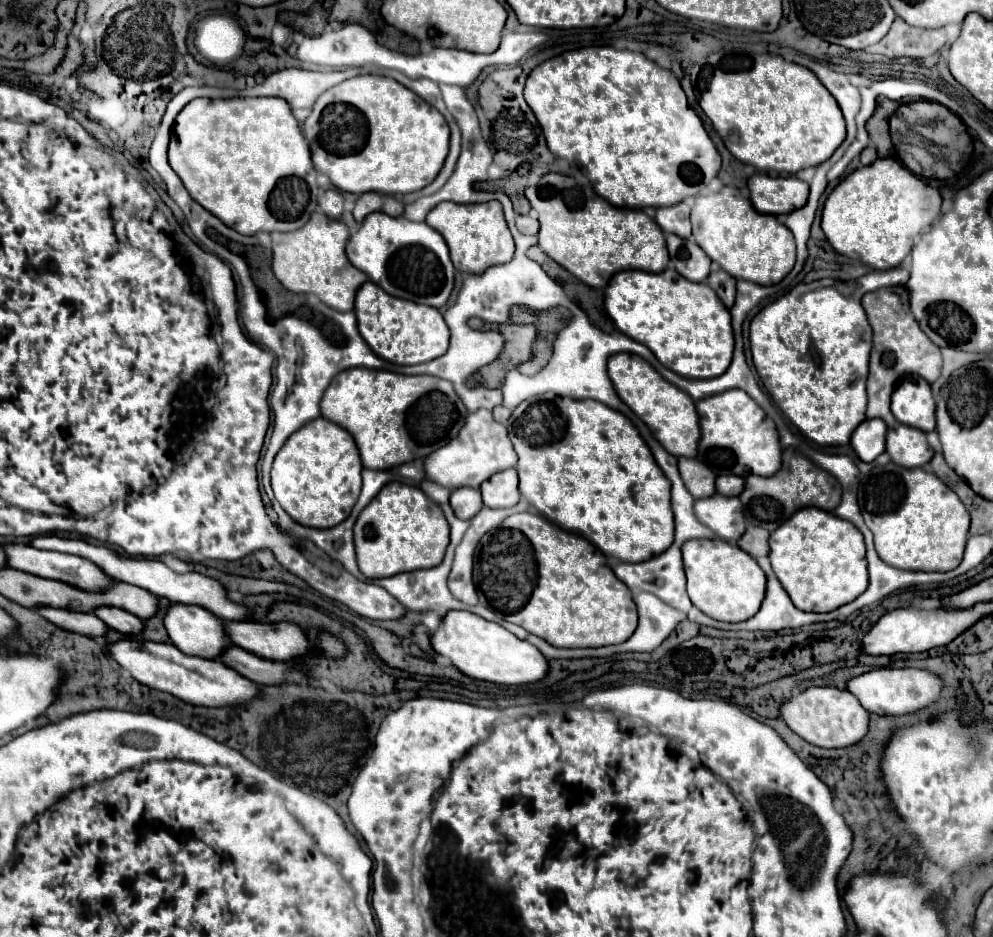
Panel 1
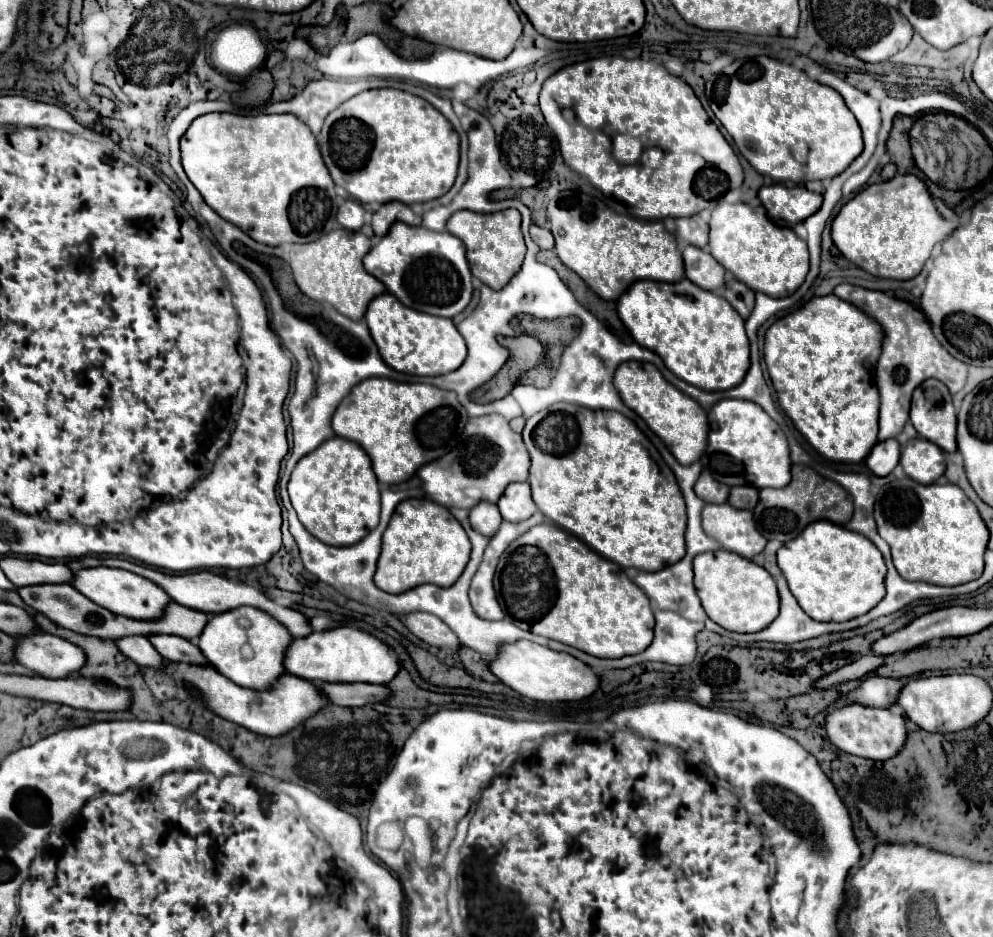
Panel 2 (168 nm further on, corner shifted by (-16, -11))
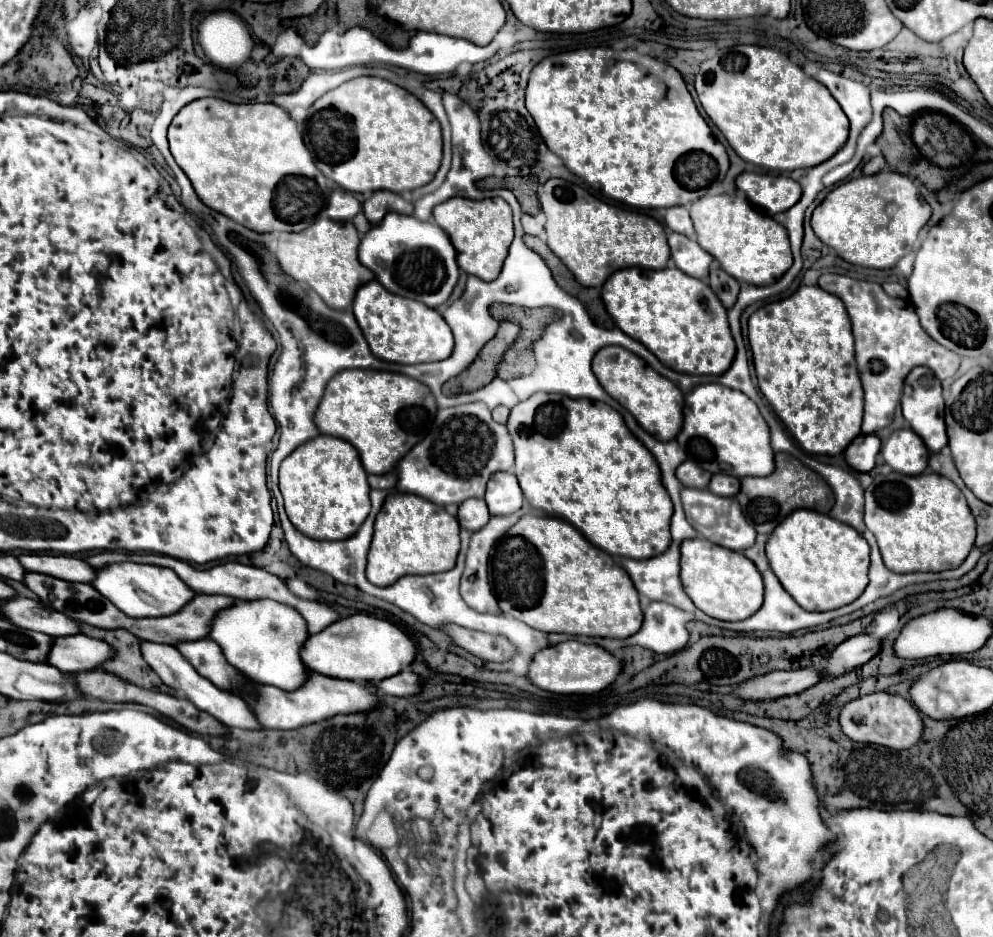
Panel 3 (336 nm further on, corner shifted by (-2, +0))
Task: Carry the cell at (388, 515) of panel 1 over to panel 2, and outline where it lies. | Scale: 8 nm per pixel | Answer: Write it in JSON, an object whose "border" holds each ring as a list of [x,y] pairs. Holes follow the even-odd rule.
{"border":[[[428,498],[400,502],[382,536],[382,552],[374,582],[380,590],[402,594],[420,584],[452,586],[470,558],[470,540],[460,522],[440,504]]]}

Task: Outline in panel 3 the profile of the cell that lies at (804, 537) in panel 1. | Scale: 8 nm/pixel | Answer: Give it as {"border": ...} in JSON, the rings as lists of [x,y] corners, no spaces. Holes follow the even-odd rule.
{"border":[[[812,509],[790,513],[766,541],[774,575],[806,611],[830,611],[858,599],[868,585],[868,551],[870,547],[858,531]]]}

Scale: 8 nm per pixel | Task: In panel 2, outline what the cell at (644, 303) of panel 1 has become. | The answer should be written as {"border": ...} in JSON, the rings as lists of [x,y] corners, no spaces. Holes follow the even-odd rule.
{"border":[[[682,278],[672,284],[638,280],[636,284],[632,284],[628,292],[624,292],[618,298],[616,308],[620,320],[630,330],[632,338],[640,346],[656,352],[680,380],[704,390],[730,390],[732,386],[742,382],[750,366],[750,342],[744,332],[744,320],[724,298],[708,290],[702,290],[700,286],[692,284],[688,278]]]}

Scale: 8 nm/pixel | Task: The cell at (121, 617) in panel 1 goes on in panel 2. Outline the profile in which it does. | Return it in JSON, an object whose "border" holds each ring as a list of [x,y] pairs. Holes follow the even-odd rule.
{"border":[[[148,636],[150,644],[166,658],[166,660],[176,660],[176,662],[186,662],[186,664],[208,664],[198,646],[194,646],[190,640],[184,640],[180,636]]]}

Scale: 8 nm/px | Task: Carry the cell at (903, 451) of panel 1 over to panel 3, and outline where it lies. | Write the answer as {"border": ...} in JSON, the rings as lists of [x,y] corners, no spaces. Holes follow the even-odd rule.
{"border":[[[912,429],[894,431],[882,445],[882,459],[894,471],[904,475],[918,475],[926,469],[930,451]]]}

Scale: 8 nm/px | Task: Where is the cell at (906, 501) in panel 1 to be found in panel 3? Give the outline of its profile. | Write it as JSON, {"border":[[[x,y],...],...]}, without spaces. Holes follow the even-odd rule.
{"border":[[[936,473],[874,477],[866,489],[864,521],[878,541],[884,565],[894,573],[954,569],[968,557],[976,537],[966,497],[950,479]]]}

